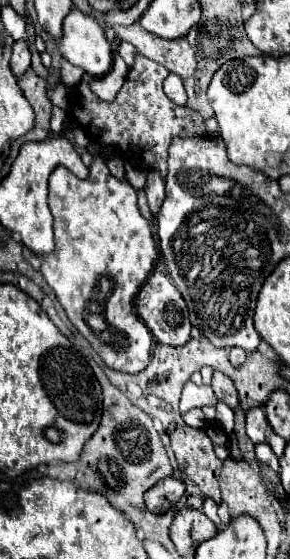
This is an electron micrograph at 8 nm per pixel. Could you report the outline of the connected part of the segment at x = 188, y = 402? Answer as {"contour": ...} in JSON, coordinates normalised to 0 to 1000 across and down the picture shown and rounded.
{"contour":[[[659,682],[645,689],[652,689],[652,699],[645,699],[645,692],[631,696],[617,721],[617,735],[628,744],[645,739],[645,732],[666,732],[666,728],[700,728],[700,725],[741,728],[748,725],[755,714],[741,710],[741,703],[721,689],[672,689]]]}

